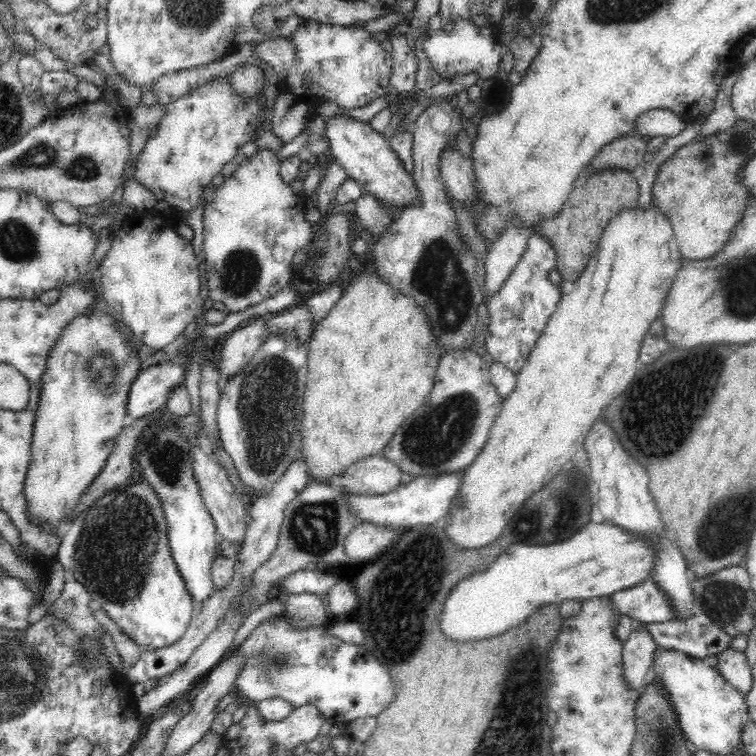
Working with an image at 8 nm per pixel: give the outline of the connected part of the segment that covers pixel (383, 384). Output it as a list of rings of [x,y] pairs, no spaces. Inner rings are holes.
[[[376,271],[372,273],[362,272],[362,274],[358,274],[352,279],[338,302],[334,304],[330,312],[327,312],[322,322],[316,327],[308,345],[308,370],[302,408],[302,448],[300,456],[304,457],[304,461],[306,461],[308,476],[311,480],[328,483],[330,477],[341,475],[345,468],[348,468],[358,459],[382,454],[383,448],[394,436],[396,429],[427,401],[428,394],[430,394],[434,384],[434,376],[441,356],[438,347],[436,347],[432,325],[428,321],[428,315],[426,315],[424,307],[418,305],[412,297],[396,291],[392,285],[382,281]]]

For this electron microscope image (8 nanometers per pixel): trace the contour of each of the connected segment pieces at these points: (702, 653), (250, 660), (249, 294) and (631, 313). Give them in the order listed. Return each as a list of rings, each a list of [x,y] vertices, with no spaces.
[[[704,613],[685,621],[642,623],[642,629],[650,633],[659,648],[674,649],[694,659],[717,656],[734,639]]]
[[[282,615],[262,621],[238,648],[244,657],[244,667],[234,683],[234,692],[250,704],[274,697],[286,700],[294,709],[314,704],[331,725],[347,725],[357,718],[377,717],[394,700],[395,687],[388,670],[364,645],[344,643],[335,636],[326,636],[324,629],[324,626],[312,626],[306,630],[293,630]]]
[[[268,149],[258,150],[254,156],[248,156],[240,162],[240,166],[225,179],[221,186],[214,192],[212,202],[206,205],[203,213],[203,234],[204,234],[204,249],[205,254],[205,271],[207,276],[207,288],[206,294],[212,299],[215,305],[221,308],[228,309],[228,312],[244,312],[248,310],[250,306],[254,304],[260,304],[268,298],[272,298],[276,292],[280,292],[284,286],[288,285],[292,280],[291,262],[294,255],[298,250],[306,245],[310,244],[313,235],[311,224],[304,219],[304,214],[307,210],[306,201],[300,195],[294,193],[289,184],[284,183],[279,173],[280,160],[276,156],[276,151],[270,151]]]
[[[650,205],[648,209],[642,209],[640,207],[636,207],[635,209],[622,209],[610,222],[606,225],[606,228],[604,229],[604,232],[602,233],[602,236],[600,237],[600,240],[598,241],[598,246],[596,247],[596,250],[590,255],[590,260],[588,261],[588,264],[586,265],[586,268],[582,271],[582,274],[569,286],[566,291],[563,292],[561,295],[561,299],[558,301],[557,307],[555,308],[555,311],[552,313],[552,316],[550,317],[550,320],[548,321],[548,324],[546,325],[546,329],[544,332],[542,332],[542,336],[538,338],[536,344],[534,345],[534,348],[531,350],[531,353],[529,354],[527,361],[524,363],[524,366],[517,372],[517,383],[516,386],[514,387],[514,392],[538,392],[538,394],[512,394],[510,393],[508,395],[508,398],[503,399],[503,404],[500,412],[498,413],[498,416],[496,416],[496,420],[494,420],[494,424],[492,424],[492,428],[490,429],[490,434],[488,434],[488,440],[486,440],[486,444],[484,444],[484,448],[480,451],[480,454],[476,456],[474,459],[474,462],[470,464],[470,466],[467,466],[463,470],[462,474],[462,484],[460,484],[460,492],[458,492],[458,496],[452,500],[452,506],[450,506],[450,510],[448,510],[448,514],[446,514],[445,518],[441,521],[444,522],[446,520],[446,533],[447,536],[451,538],[452,542],[454,542],[457,546],[460,546],[461,548],[464,548],[468,550],[468,548],[484,548],[486,544],[490,544],[492,540],[497,540],[498,537],[502,536],[502,532],[505,531],[506,525],[508,522],[510,522],[510,519],[516,514],[521,509],[522,504],[525,503],[525,500],[527,498],[530,498],[531,494],[534,494],[536,491],[539,491],[541,488],[544,488],[546,484],[548,484],[556,474],[558,474],[560,471],[564,470],[564,468],[567,468],[568,465],[570,465],[571,458],[573,457],[574,453],[576,450],[579,448],[582,448],[583,442],[585,441],[586,435],[588,434],[588,431],[590,430],[590,427],[594,424],[594,421],[602,414],[604,414],[604,410],[606,408],[606,404],[610,404],[610,400],[614,400],[614,396],[618,396],[618,394],[622,394],[622,390],[628,386],[628,382],[634,378],[634,374],[637,372],[637,367],[640,365],[639,364],[639,352],[640,352],[640,347],[642,346],[642,342],[644,340],[644,337],[646,337],[649,334],[649,329],[650,329],[650,324],[658,318],[658,316],[661,316],[662,314],[662,308],[664,306],[664,302],[666,300],[666,297],[668,296],[668,292],[670,288],[672,288],[672,284],[674,282],[674,278],[676,276],[676,273],[678,272],[678,269],[680,268],[684,258],[681,255],[678,243],[676,242],[676,239],[674,238],[674,231],[672,230],[672,225],[670,225],[670,221],[668,221],[668,217],[656,207],[656,205]]]

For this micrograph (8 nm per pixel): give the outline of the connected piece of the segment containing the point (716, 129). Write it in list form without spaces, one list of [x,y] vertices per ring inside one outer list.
[[[737,67],[722,80],[717,91],[717,97],[714,100],[714,110],[712,110],[707,123],[702,127],[701,132],[696,138],[722,134],[738,120],[732,108],[731,100],[734,84],[739,75],[739,68]]]

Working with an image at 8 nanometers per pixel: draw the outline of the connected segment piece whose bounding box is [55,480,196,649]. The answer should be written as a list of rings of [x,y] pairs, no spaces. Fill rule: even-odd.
[[[146,480],[116,488],[116,490],[106,493],[93,505],[90,505],[90,508],[81,512],[80,516],[75,517],[64,531],[64,534],[65,535],[61,537],[61,544],[55,557],[56,560],[62,564],[65,572],[70,573],[75,580],[82,583],[82,586],[86,589],[91,599],[96,600],[96,602],[102,606],[106,614],[121,628],[121,632],[123,631],[127,634],[140,648],[145,647],[150,649],[161,649],[173,645],[174,642],[182,638],[182,635],[186,632],[190,624],[196,603],[193,602],[192,596],[189,594],[188,589],[186,589],[186,583],[184,583],[185,581],[182,579],[177,565],[174,563],[173,556],[171,555],[167,537],[167,522],[165,521],[165,514],[161,507],[161,500],[158,498],[156,491]]]

